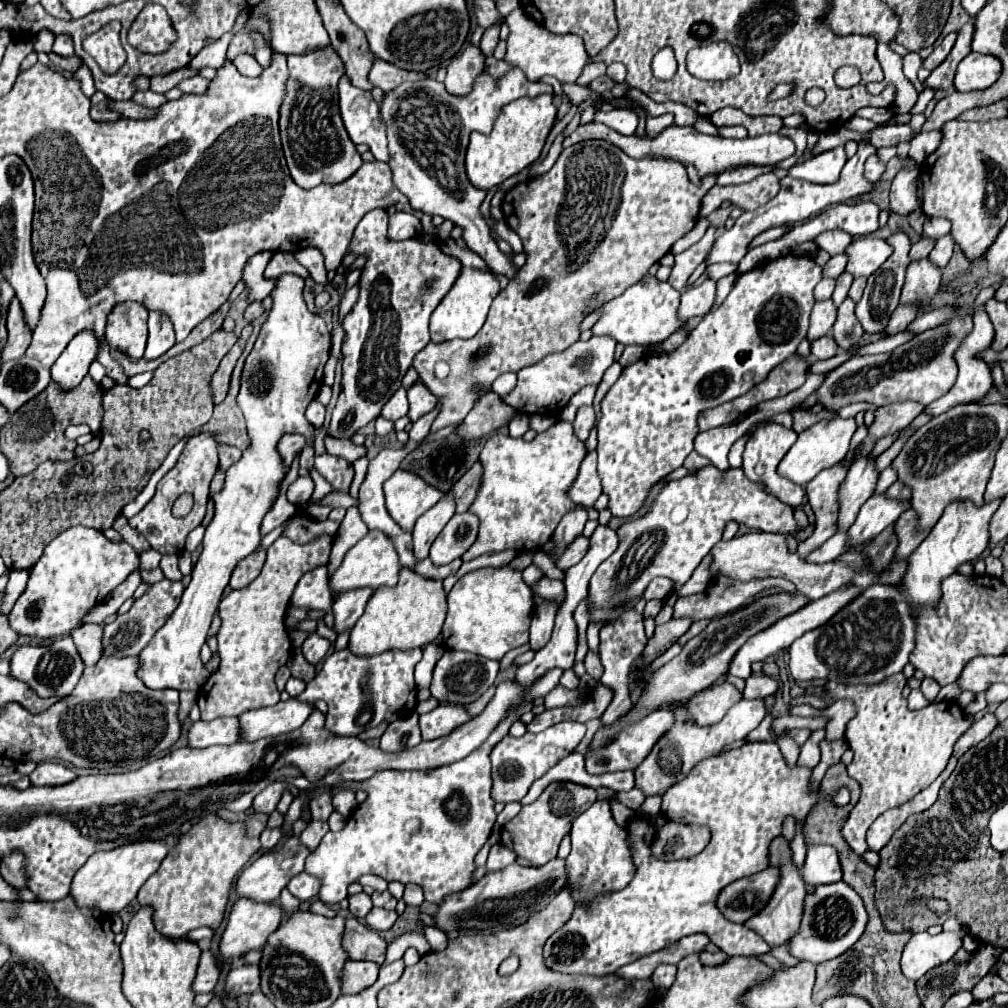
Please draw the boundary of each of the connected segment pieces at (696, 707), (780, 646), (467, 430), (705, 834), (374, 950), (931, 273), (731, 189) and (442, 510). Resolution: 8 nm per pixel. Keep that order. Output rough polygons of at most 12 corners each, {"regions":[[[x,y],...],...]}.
{"regions":[[[713,684],[689,700],[701,726],[719,722],[739,700],[733,684]],[[849,586],[807,604],[755,634],[735,654],[729,674],[789,648],[829,622],[861,588]],[[499,394],[479,398],[457,428],[463,438],[483,438],[507,426],[517,412]],[[667,820],[651,850],[659,860],[697,856],[709,840],[707,826]],[[349,918],[343,948],[351,960],[385,962],[387,942]],[[929,258],[907,268],[901,302],[923,300],[923,312],[941,286]],[[769,172],[739,186],[713,186],[701,204],[709,216],[723,202],[755,210],[779,192]],[[447,492],[413,528],[417,560],[455,514],[455,498]]]}

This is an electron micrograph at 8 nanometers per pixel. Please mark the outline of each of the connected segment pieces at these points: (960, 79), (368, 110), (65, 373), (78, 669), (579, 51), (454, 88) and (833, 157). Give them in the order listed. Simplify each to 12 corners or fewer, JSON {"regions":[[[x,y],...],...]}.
{"regions":[[[971,52],[957,68],[957,92],[987,90],[1001,74],[995,56]],[[343,76],[339,106],[349,138],[387,162],[387,128],[371,92]],[[81,330],[51,368],[61,390],[73,390],[97,358],[97,338]],[[71,636],[19,646],[11,676],[41,698],[67,696],[85,666]],[[521,8],[509,14],[505,62],[529,80],[575,82],[583,40],[557,36]],[[465,44],[447,64],[445,90],[469,94],[485,56]],[[835,148],[791,166],[789,176],[813,184],[833,184],[845,162]]]}

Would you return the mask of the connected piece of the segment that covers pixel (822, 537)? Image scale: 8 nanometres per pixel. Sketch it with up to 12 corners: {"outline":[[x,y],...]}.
{"outline":[[853,458],[821,470],[807,496],[815,512],[815,532],[797,548],[805,558],[839,526],[839,486]]}

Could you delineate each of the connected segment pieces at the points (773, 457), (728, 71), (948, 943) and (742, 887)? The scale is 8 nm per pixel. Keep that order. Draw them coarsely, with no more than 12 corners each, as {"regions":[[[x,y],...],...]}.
{"regions":[[[757,426],[743,452],[743,472],[791,508],[805,486],[777,474],[797,434]],[[727,42],[691,49],[686,67],[698,79],[723,81],[739,74]],[[968,929],[915,934],[905,946],[901,970],[919,980],[961,948]],[[771,866],[723,888],[717,906],[743,924],[767,906],[779,882]]]}

